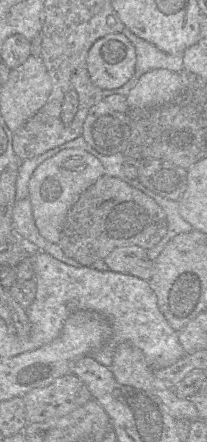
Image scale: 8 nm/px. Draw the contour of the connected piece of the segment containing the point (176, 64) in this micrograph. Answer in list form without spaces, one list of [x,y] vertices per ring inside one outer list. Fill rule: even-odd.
[[[124,27],[122,34],[133,44],[136,51],[136,64],[133,76],[122,87],[112,90],[103,90],[104,97],[111,94],[120,94],[125,97],[135,87],[139,78],[146,72],[155,69],[166,69],[180,73],[183,68],[182,55],[170,55],[162,52],[151,43],[139,38],[127,27]]]

